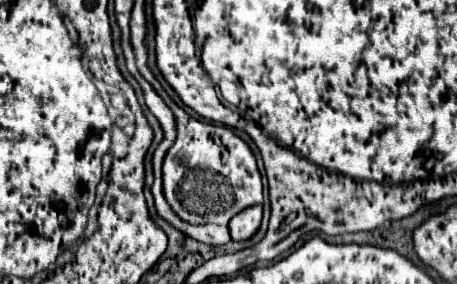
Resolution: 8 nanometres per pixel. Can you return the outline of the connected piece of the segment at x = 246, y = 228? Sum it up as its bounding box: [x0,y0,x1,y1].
[228,205,262,241]

